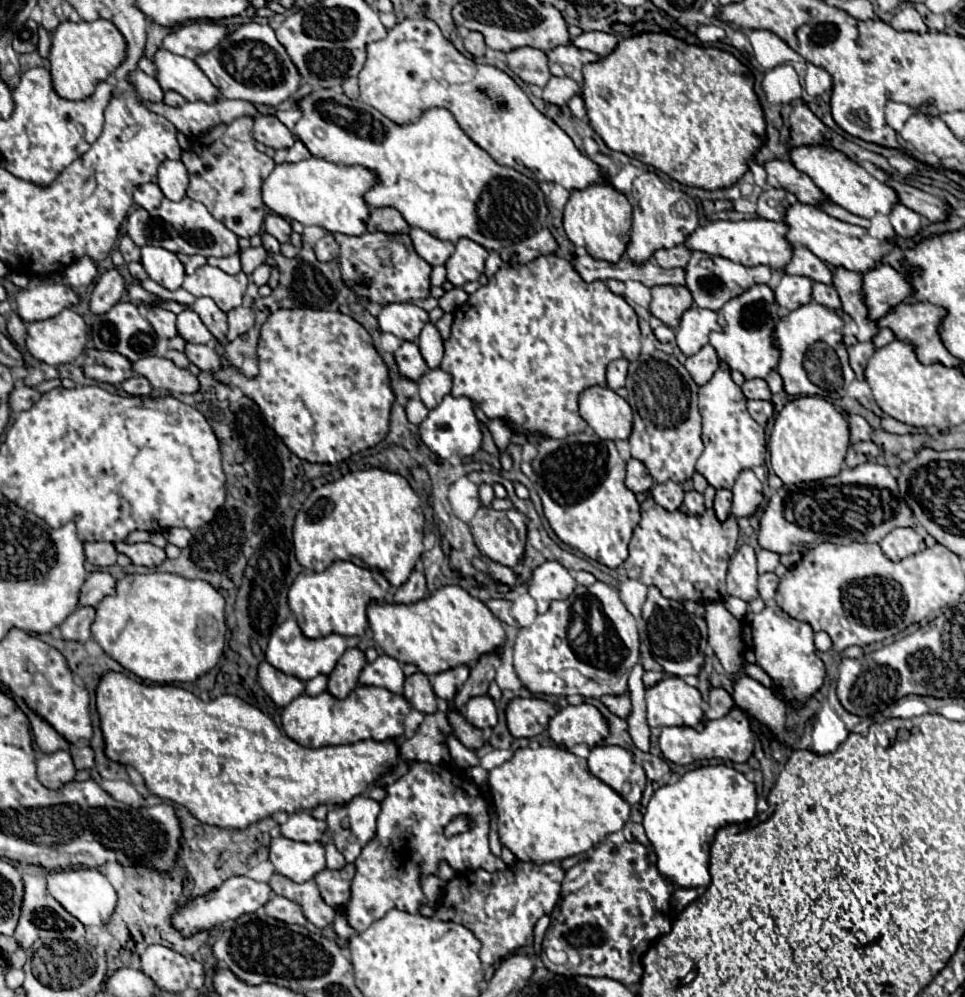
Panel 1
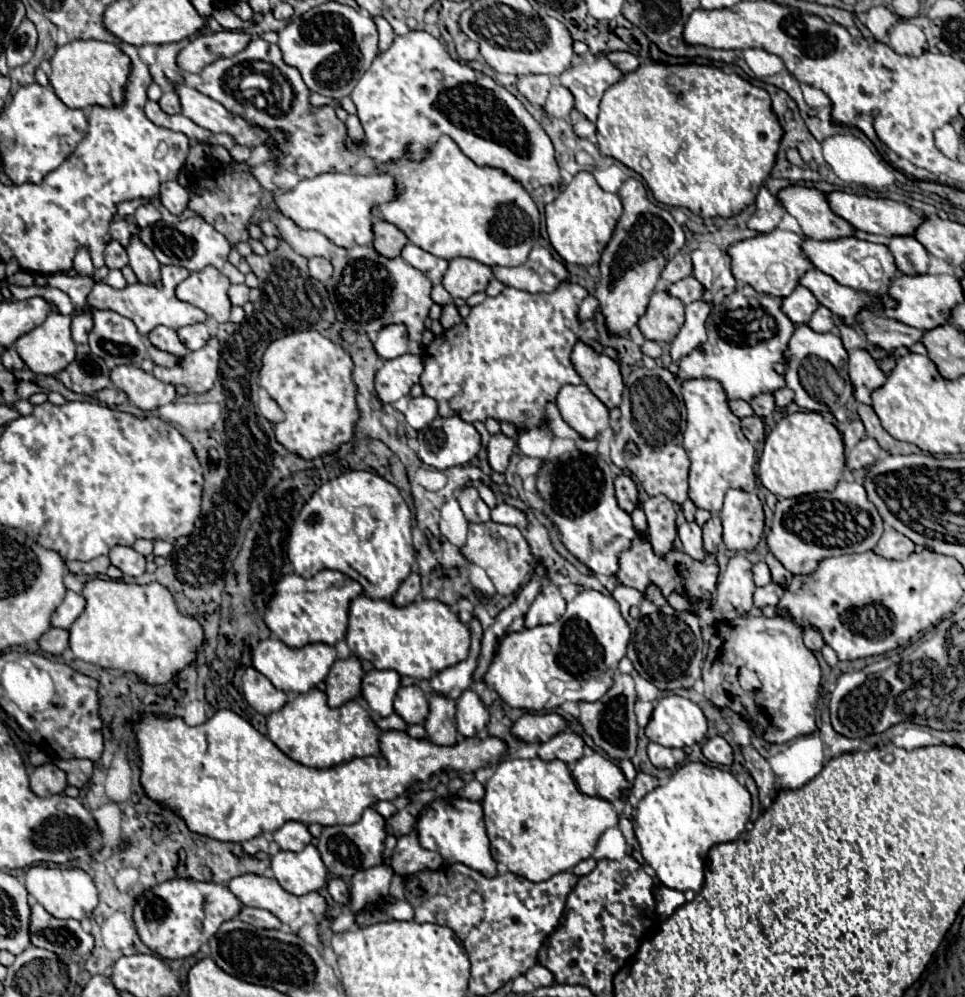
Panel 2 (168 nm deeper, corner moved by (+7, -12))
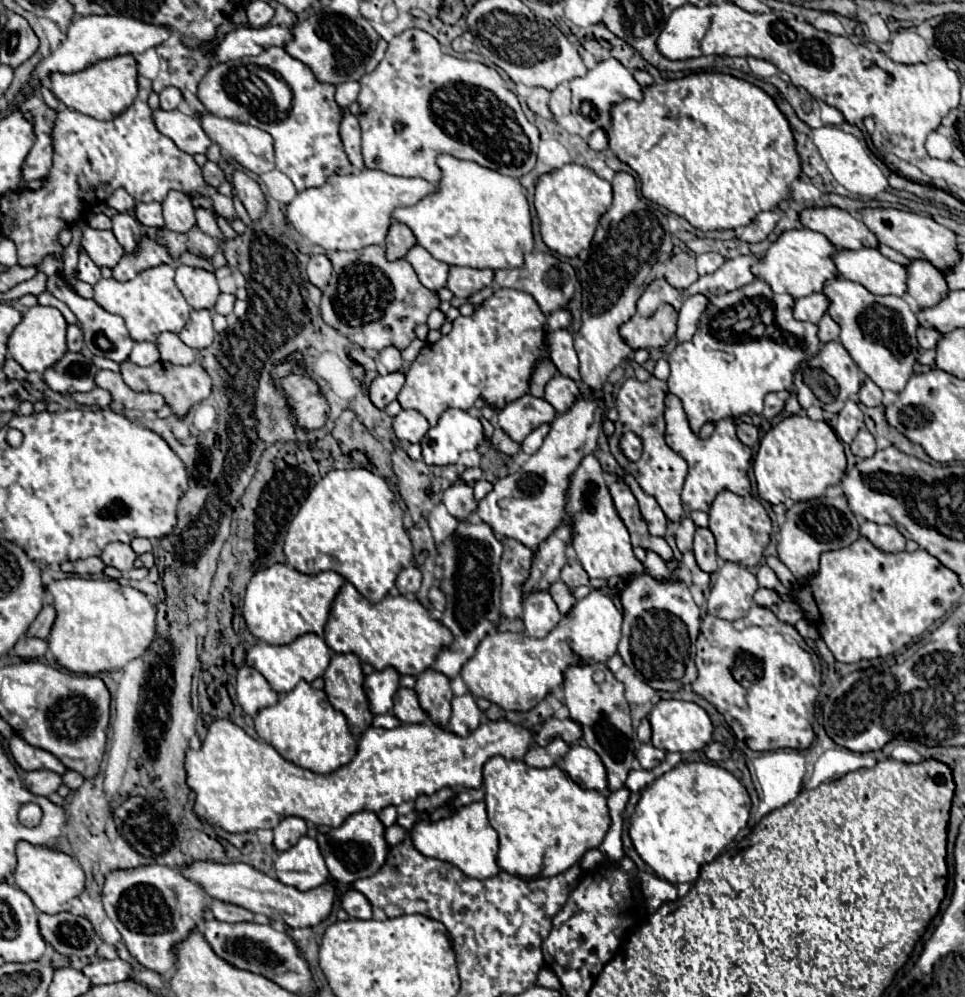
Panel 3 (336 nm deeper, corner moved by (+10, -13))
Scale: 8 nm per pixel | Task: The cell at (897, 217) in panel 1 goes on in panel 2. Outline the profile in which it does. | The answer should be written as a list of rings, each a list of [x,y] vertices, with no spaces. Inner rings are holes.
[[[892,236],[890,252],[896,260],[898,270],[904,274],[920,274],[928,268],[928,252],[914,236]]]

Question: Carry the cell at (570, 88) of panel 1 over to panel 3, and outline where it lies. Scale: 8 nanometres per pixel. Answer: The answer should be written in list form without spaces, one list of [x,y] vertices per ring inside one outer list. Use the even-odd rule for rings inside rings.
[[[561,83],[555,91],[551,91],[549,109],[555,117],[563,117],[571,111],[571,91],[569,91],[567,83]]]

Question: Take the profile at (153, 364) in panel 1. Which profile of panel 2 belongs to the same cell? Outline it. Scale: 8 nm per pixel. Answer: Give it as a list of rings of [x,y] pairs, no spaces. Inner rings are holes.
[[[118,366],[110,372],[110,378],[140,410],[154,410],[176,400],[176,388],[172,384],[156,380],[138,366]]]

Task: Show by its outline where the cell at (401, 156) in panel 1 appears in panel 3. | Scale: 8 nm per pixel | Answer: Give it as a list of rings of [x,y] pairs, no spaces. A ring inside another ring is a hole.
[[[439,155],[437,165],[443,171],[439,191],[412,207],[396,208],[393,217],[411,227],[417,243],[443,263],[493,271],[521,267],[525,253],[533,251],[533,229],[519,181],[451,155]]]

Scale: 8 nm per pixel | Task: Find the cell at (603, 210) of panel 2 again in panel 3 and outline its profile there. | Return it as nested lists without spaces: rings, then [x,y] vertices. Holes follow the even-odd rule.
[[[567,163],[559,169],[553,169],[537,179],[535,185],[535,209],[541,223],[541,237],[551,251],[557,251],[565,257],[577,257],[579,251],[589,249],[593,231],[601,219],[601,215],[609,209],[613,199],[611,185],[597,177],[591,169]]]

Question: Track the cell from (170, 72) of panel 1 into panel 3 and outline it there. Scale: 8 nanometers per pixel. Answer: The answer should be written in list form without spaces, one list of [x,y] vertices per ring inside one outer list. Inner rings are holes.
[[[211,113],[201,115],[201,125],[211,141],[215,141],[239,165],[253,171],[255,175],[275,169],[273,139],[269,139],[265,131],[231,119],[221,119]]]

